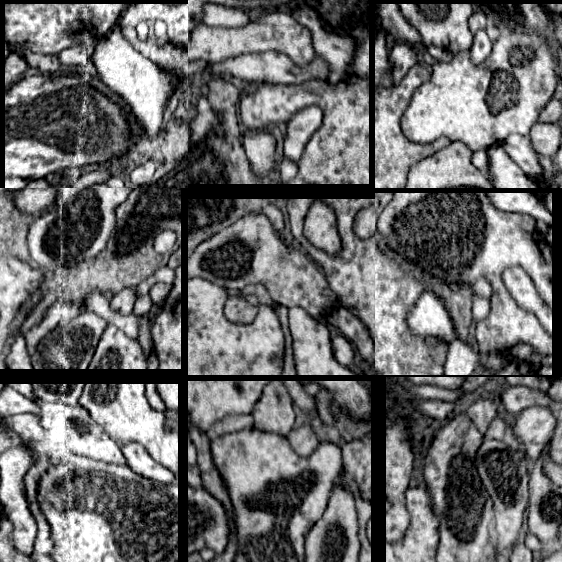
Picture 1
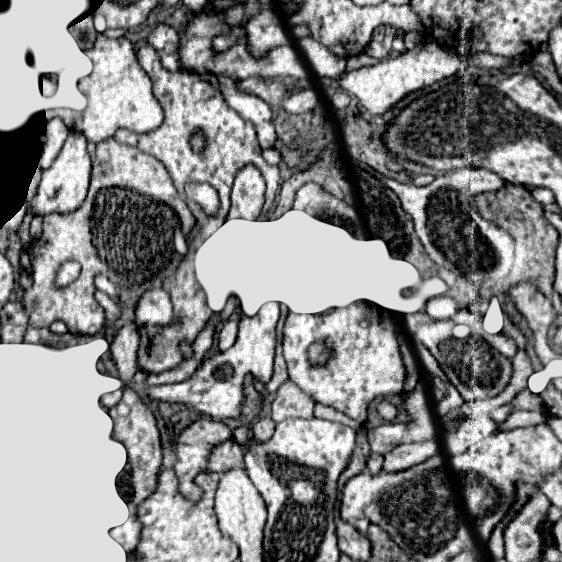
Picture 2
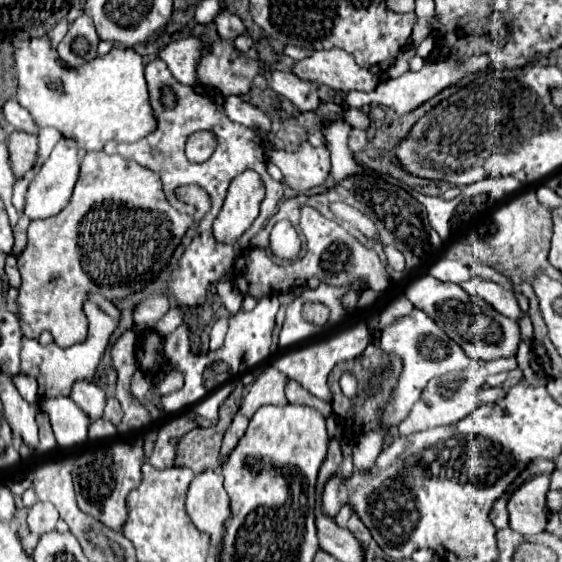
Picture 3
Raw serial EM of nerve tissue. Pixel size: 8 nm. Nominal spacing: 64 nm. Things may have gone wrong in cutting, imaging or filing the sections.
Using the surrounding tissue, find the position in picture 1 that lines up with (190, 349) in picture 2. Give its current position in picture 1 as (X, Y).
(378, 360)

